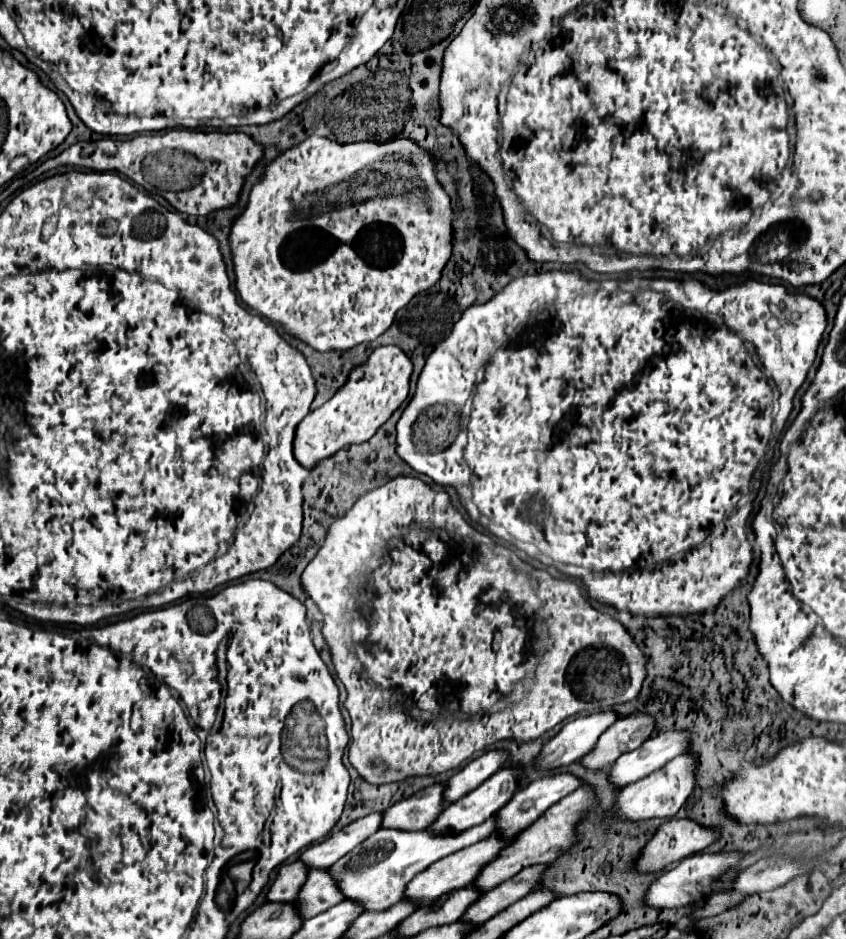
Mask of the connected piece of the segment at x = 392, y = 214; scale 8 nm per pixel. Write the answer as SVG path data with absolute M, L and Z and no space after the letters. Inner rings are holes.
M310 135L278 155L264 166L264 175L250 189L244 211L230 227L228 241L240 299L270 322L281 324L286 333L314 351L346 351L386 333L396 313L416 293L436 285L452 257L452 203L440 181L436 181L434 169L434 155L408 137L396 137L386 143L362 141L342 145L328 137ZM406 187L438 187L438 209L432 207L432 199L410 203L404 197L410 195Z

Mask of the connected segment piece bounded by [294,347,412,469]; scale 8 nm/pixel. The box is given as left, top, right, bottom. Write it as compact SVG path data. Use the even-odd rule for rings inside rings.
M376 347L364 365L351 371L346 383L338 387L330 401L300 421L296 429L294 457L310 469L312 463L334 455L346 445L368 441L376 429L406 401L410 373L412 361L400 347Z

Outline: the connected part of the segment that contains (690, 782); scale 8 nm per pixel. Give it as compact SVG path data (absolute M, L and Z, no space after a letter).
M684 753L670 763L666 763L662 769L650 773L648 777L634 781L632 785L626 785L618 797L616 807L610 811L612 817L620 819L662 819L662 817L674 817L678 809L686 803L686 799L692 795L692 789L696 785L696 755Z

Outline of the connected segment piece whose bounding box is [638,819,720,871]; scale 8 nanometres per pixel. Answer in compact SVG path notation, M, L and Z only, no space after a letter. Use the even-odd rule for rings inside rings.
M670 819L652 837L638 857L640 871L658 871L672 861L680 861L688 855L704 851L708 845L720 839L720 829L708 829L708 825L696 825L692 819Z

